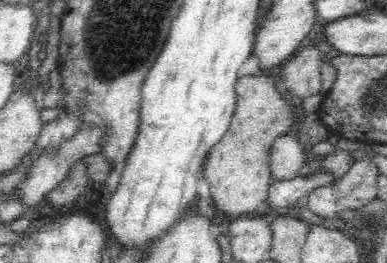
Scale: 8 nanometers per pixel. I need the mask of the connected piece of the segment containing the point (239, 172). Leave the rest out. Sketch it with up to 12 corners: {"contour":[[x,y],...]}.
{"contour":[[274,72],[236,82],[228,132],[203,168],[227,216],[267,200],[270,144],[294,102]]}

